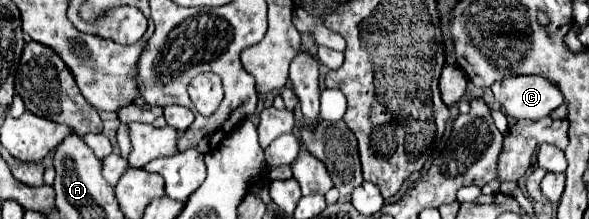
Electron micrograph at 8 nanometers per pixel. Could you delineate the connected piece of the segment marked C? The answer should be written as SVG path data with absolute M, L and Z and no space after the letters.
M511 75L495 81L491 91L513 119L543 119L565 103L559 87L541 75Z

